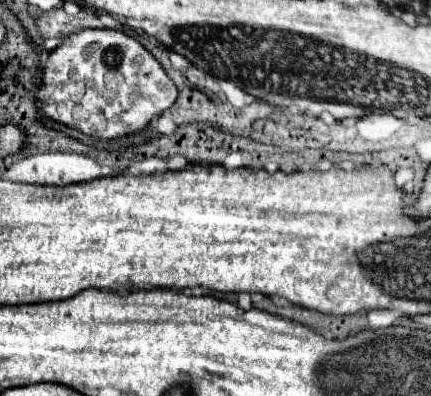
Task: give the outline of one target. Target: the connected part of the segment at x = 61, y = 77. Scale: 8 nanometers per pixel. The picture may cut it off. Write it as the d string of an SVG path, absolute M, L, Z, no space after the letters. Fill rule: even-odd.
M111 28L67 36L45 62L43 88L41 110L47 118L97 138L139 132L177 98L175 84L151 52L133 36Z

